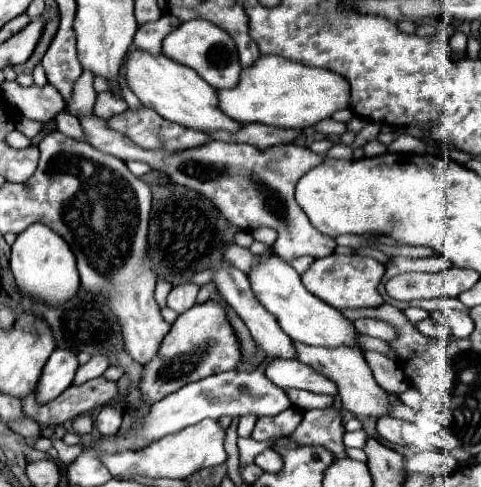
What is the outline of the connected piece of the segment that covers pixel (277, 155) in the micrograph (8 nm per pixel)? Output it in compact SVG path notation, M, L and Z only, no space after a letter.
M83 114L79 120L85 132L85 140L95 146L97 150L111 154L121 160L143 160L153 170L163 170L169 178L179 184L203 194L227 222L239 226L241 230L255 230L261 226L277 230L277 240L273 244L273 252L283 260L291 262L299 256L313 256L323 258L333 254L335 240L319 234L315 226L311 226L305 212L295 202L295 184L297 180L307 174L307 170L323 164L327 156L315 154L313 150L299 146L299 144L283 144L259 150L251 144L233 144L233 142L219 142L213 140L205 146L195 150L183 150L175 154L167 154L161 150L143 150L135 146L127 136L111 130L105 118L95 114Z

